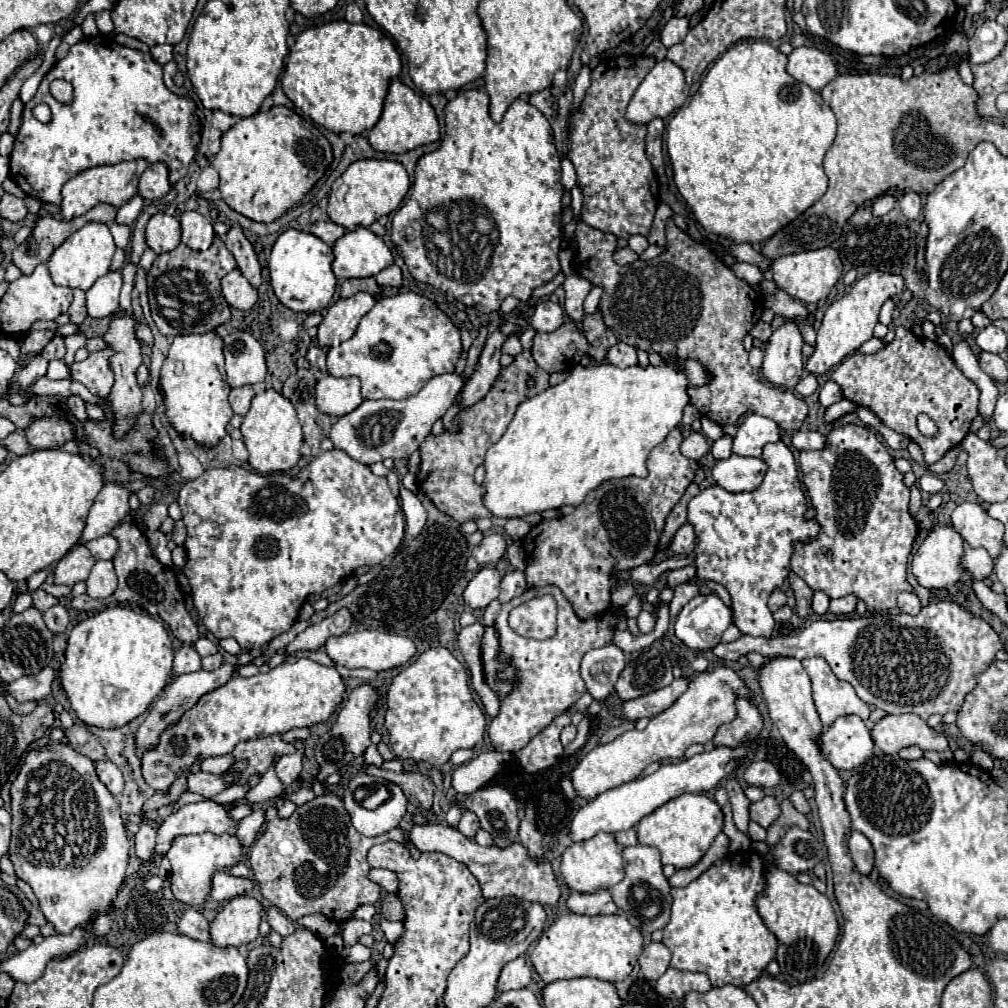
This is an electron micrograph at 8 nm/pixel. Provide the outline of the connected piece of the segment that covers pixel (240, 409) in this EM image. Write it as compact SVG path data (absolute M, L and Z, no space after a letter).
M247 385L247 387L239 387L239 389L231 389L229 403L237 415L245 415L249 411L253 397L255 397L255 391L251 385Z

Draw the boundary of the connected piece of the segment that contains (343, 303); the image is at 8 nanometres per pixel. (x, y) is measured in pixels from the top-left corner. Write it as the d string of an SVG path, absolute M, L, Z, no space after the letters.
M357 293L353 297L347 299L339 299L337 303L333 303L327 309L325 319L321 321L321 325L317 327L317 343L321 347L331 347L331 343L343 343L347 341L361 317L375 305L375 297L369 293Z

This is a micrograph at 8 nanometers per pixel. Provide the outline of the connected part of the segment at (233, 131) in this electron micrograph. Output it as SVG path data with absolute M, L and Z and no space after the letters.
M271 107L269 111L259 111L253 117L241 119L229 131L225 131L221 137L221 151L215 155L211 165L221 177L219 189L223 193L223 201L231 209L253 221L271 223L303 199L303 195L325 175L331 161L331 145L319 133L319 129L309 125L305 119L301 119L295 111L287 107Z

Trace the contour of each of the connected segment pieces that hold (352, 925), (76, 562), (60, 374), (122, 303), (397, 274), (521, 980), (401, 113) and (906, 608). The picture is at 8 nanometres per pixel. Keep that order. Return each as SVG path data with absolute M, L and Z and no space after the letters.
M349 919L349 921L345 921L343 927L341 927L341 937L343 937L345 947L355 945L357 939L361 935L365 935L365 933L371 933L371 929L373 929L373 925L369 921L361 921L361 919Z
M79 545L71 553L67 553L55 567L55 583L57 585L69 585L73 587L77 581L85 581L89 577L89 571L93 569L95 559L89 553L87 547Z
M52 360L49 362L46 377L51 380L69 379L70 373L62 360Z
M128 281L123 282L123 286L121 288L121 293L119 297L119 307L124 312L131 315L131 317L133 317L135 321L137 321L132 312L132 296L131 296L132 289L133 289L133 284L131 282Z
M391 265L387 269L383 269L377 277L377 283L379 285L391 285L391 287L401 287L401 269L397 265Z
M517 957L509 961L497 981L497 991L511 991L511 989L523 989L531 981L531 969L523 957Z
M393 79L385 97L383 115L377 125L367 133L367 139L373 149L383 153L405 153L425 143L433 143L439 139L439 123L435 117L433 107L421 95L417 95L411 87L403 85L399 79Z
M901 593L899 599L897 599L897 607L901 613L907 613L907 615L917 615L921 611L921 603L917 599L915 593Z

